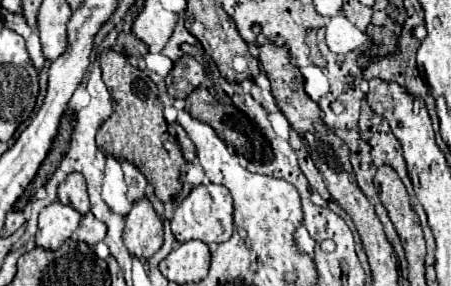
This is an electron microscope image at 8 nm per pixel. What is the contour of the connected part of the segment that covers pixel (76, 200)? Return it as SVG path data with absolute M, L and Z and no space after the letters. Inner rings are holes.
M69 174L67 180L59 186L59 202L75 208L79 214L89 212L89 196L87 196L87 184L81 174Z

